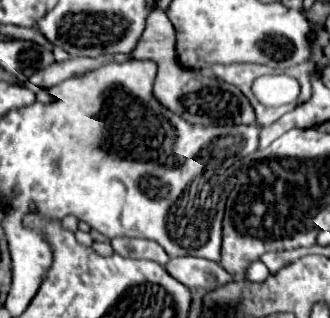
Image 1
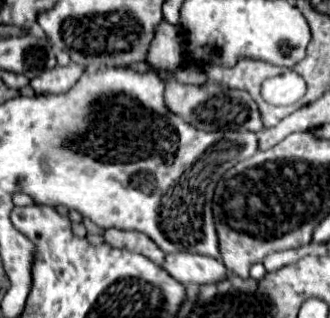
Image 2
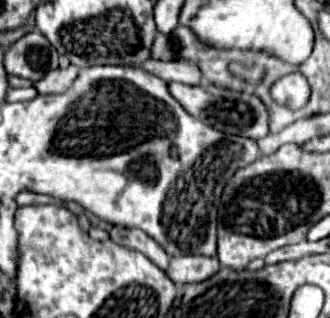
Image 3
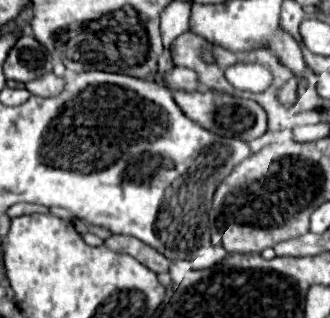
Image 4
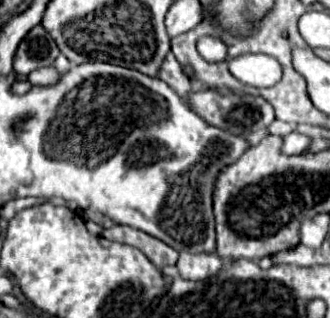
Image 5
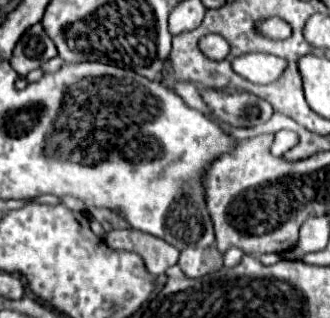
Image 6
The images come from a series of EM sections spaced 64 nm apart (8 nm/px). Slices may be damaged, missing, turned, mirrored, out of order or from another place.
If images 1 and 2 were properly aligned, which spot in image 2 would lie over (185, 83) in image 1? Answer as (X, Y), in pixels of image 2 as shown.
(191, 93)

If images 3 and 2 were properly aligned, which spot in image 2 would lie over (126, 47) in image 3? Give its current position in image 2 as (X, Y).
(131, 47)

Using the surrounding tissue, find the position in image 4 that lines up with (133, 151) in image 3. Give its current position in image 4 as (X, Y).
(125, 164)

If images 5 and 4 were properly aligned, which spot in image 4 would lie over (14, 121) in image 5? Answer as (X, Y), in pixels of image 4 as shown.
(11, 128)

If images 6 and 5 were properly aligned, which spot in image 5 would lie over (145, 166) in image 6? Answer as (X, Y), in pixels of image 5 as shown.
(142, 165)

